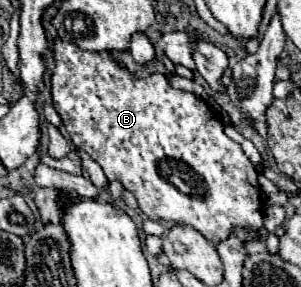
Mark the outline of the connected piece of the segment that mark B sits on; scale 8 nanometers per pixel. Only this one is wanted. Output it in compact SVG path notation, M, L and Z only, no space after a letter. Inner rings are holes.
M56 38L52 52L52 104L60 114L70 140L102 166L110 182L116 180L126 190L134 192L140 210L150 220L170 220L192 226L214 244L224 240L234 226L252 230L262 228L264 200L262 192L258 192L258 172L240 144L224 134L224 124L214 112L210 112L202 98L172 88L170 80L158 72L146 78L136 78L106 50L88 52L72 42Z

